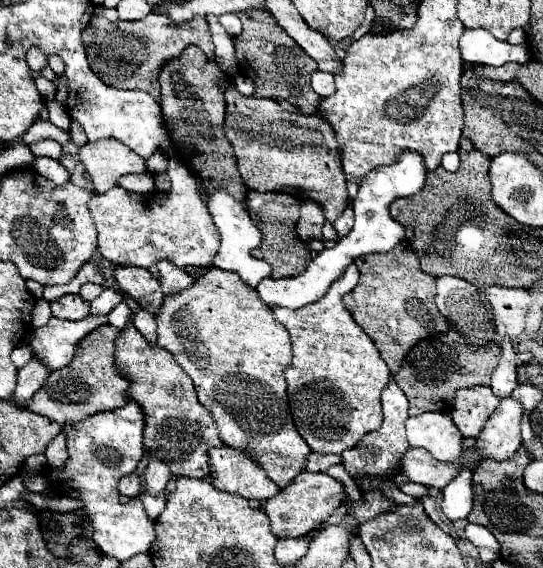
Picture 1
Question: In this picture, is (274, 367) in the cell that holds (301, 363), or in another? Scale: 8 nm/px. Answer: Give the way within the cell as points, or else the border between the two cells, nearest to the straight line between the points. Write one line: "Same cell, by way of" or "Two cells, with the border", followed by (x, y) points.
Two cells, with the border (284, 326), (289, 332), (291, 351), (293, 352), (291, 366), (284, 372), (290, 405)

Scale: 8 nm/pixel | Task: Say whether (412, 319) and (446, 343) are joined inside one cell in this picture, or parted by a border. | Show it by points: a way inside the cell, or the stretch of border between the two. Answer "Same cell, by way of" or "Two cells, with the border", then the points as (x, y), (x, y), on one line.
Two cells, with the border (393, 375), (400, 372), (403, 366), (403, 359), (406, 359), (410, 350), (419, 341), (439, 336), (452, 328)

